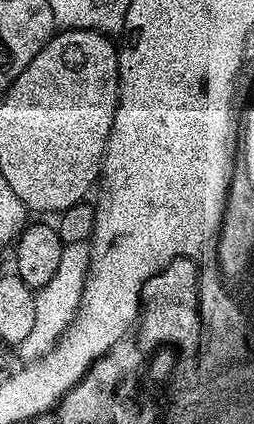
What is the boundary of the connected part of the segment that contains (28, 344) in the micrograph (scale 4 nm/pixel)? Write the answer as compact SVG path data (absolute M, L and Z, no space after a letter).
M87 242L62 246L60 267L56 267L56 271L48 279L48 283L44 283L44 287L34 294L36 319L32 322L32 331L28 331L28 335L16 346L19 362L39 361L64 335L64 331L70 326L80 307L80 299L84 291L86 272L89 266L90 246Z

